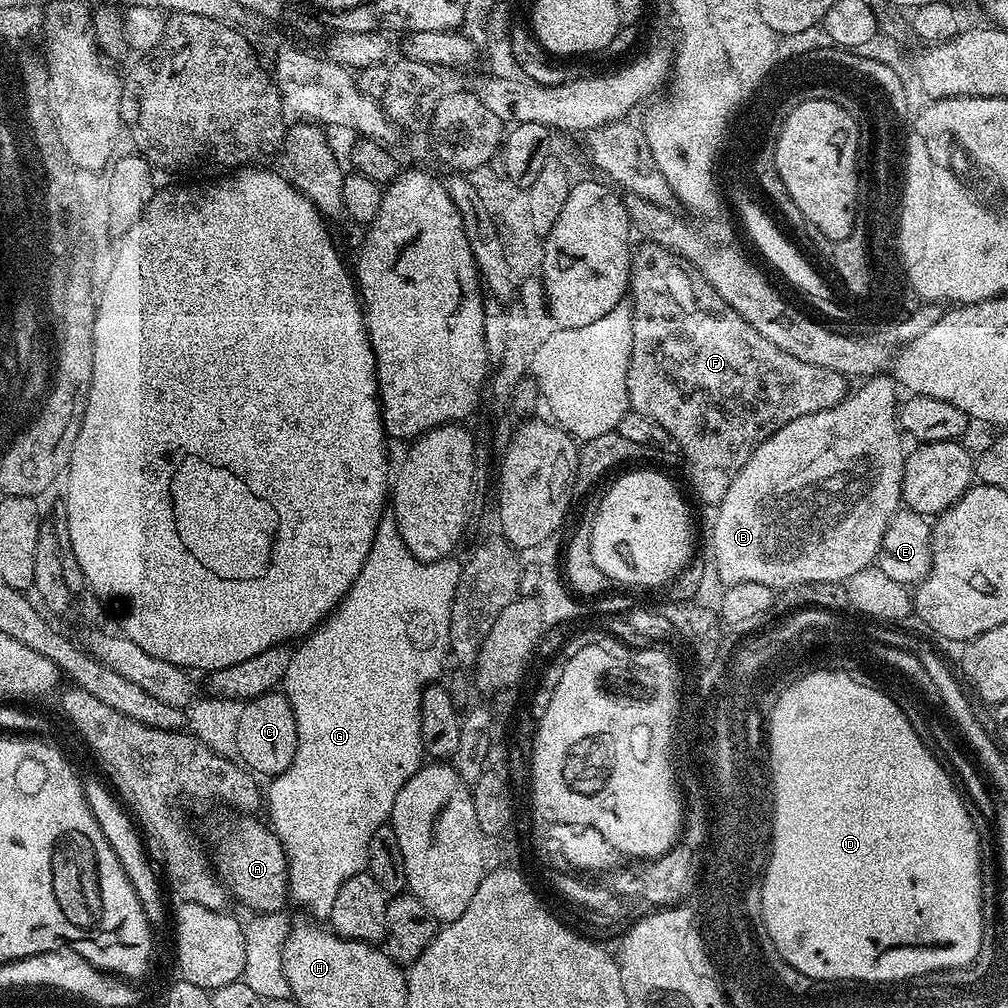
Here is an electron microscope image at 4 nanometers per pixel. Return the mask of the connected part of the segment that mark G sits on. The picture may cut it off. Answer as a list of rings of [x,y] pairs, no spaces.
[[[385,510],[380,516],[380,525],[374,534],[374,542],[370,546],[370,554],[358,574],[358,578],[352,583],[348,595],[340,601],[338,607],[331,613],[328,619],[319,625],[303,641],[299,649],[293,651],[290,658],[290,667],[284,675],[282,691],[288,697],[294,710],[294,722],[298,726],[298,750],[294,754],[294,762],[282,774],[271,777],[269,788],[266,788],[266,808],[268,804],[267,823],[270,825],[276,837],[282,842],[284,853],[288,859],[288,891],[304,908],[313,912],[311,915],[331,917],[334,898],[338,898],[338,890],[342,890],[342,882],[357,876],[365,871],[368,866],[368,847],[374,830],[378,830],[383,824],[389,823],[394,798],[398,798],[398,790],[406,786],[419,768],[425,763],[426,753],[422,746],[422,734],[420,733],[420,707],[422,706],[422,694],[429,684],[439,681],[440,671],[444,668],[444,659],[450,656],[448,639],[450,638],[450,610],[454,602],[456,587],[460,581],[461,561],[456,558],[435,560],[434,562],[422,562],[410,554],[406,542],[402,542],[402,534],[398,530],[396,516],[390,510]]]

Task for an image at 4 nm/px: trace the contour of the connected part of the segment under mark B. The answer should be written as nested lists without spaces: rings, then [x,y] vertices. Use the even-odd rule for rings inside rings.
[[[875,373],[867,379],[856,392],[855,390],[837,403],[834,407],[814,414],[803,415],[794,422],[787,423],[779,428],[775,434],[764,443],[760,443],[746,466],[739,471],[730,482],[730,490],[726,490],[726,498],[715,509],[716,521],[712,524],[712,556],[720,575],[720,583],[724,586],[741,584],[742,582],[758,582],[762,586],[770,586],[774,590],[810,585],[814,583],[841,583],[847,582],[858,570],[869,567],[880,555],[880,543],[894,518],[894,514],[902,508],[902,478],[904,477],[904,462],[906,447],[902,444],[902,430],[899,423],[898,405],[900,402],[900,387],[895,377],[889,373]],[[784,488],[832,488],[832,500],[791,500]]]

